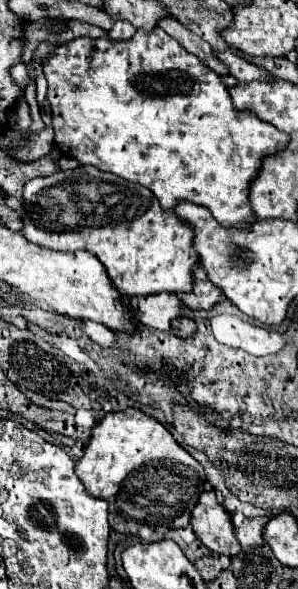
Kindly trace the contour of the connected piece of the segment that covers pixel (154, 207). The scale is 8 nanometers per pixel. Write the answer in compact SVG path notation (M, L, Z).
M78 166L76 170L60 170L46 178L34 178L24 186L24 230L22 234L40 246L52 250L88 250L104 264L110 280L120 294L146 296L158 292L188 292L192 290L192 268L198 254L192 246L194 228L178 218L174 210L162 210L156 196L134 182L102 172L94 166Z

